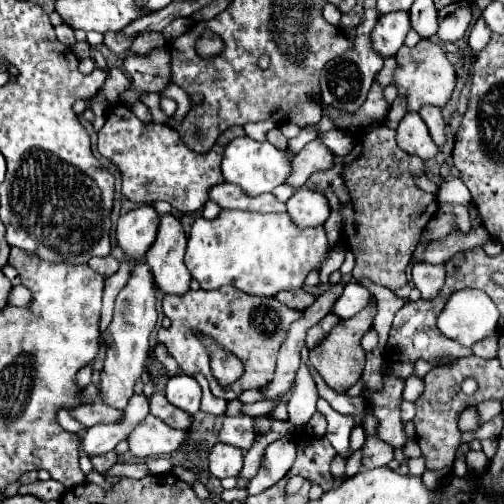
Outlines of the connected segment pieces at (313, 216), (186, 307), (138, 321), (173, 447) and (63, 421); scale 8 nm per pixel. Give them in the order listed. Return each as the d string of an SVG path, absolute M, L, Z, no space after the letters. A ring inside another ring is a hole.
M303 188L287 202L287 214L299 228L319 226L329 218L329 202L323 194Z
M221 286L217 290L189 290L185 296L165 296L163 300L163 312L171 320L171 328L163 328L157 332L157 342L167 348L167 352L177 360L179 368L185 374L201 372L215 398L223 398L227 402L235 400L243 390L257 388L261 390L271 382L275 372L275 358L279 352L279 346L285 338L285 332L295 318L299 318L301 312L295 312L287 306L283 306L277 298L259 298L245 294L241 290L235 290L233 286ZM193 330L199 330L203 334L213 336L225 350L233 352L243 360L245 374L239 378L239 382L223 388L213 380L207 350L203 350L203 344L199 338L193 336Z
M139 262L131 270L131 278L125 288L119 292L115 300L115 314L113 322L105 332L107 340L107 358L105 368L101 370L101 388L103 388L103 402L115 408L125 408L129 398L133 396L133 386L141 378L145 362L149 358L149 336L157 322L155 310L155 284L151 268L145 262Z
M147 414L129 434L129 450L137 458L173 454L187 444L191 444L187 431L171 428L153 414Z
M61 409L57 412L57 421L61 424L63 429L71 433L79 433L85 429L85 427L73 419L65 409Z

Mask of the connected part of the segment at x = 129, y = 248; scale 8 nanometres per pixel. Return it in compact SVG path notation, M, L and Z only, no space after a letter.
M139 206L117 222L117 244L129 258L141 260L157 238L161 216L153 206Z

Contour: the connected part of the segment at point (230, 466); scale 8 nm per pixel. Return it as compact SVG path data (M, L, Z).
M217 442L209 454L209 470L217 478L239 476L243 468L243 452L235 446Z

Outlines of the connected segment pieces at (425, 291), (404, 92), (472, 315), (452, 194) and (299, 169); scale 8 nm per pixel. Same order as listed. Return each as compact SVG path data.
M415 264L411 270L412 282L421 292L421 298L431 300L439 290L443 288L445 282L445 266L443 264Z
M421 40L413 48L401 46L395 60L397 68L393 74L393 84L397 86L399 96L407 100L407 112L419 112L423 106L445 108L455 88L455 68L439 44L433 40Z
M457 290L437 318L437 328L449 340L471 348L475 342L497 334L499 310L479 290Z
M453 176L445 178L445 184L441 186L439 194L437 194L439 204L463 204L467 208L471 208L471 194L467 190L467 186Z
M321 140L309 142L293 158L293 174L291 174L291 178L285 184L293 186L293 188L301 188L311 174L321 172L321 170L329 170L331 166L333 166L331 150Z

